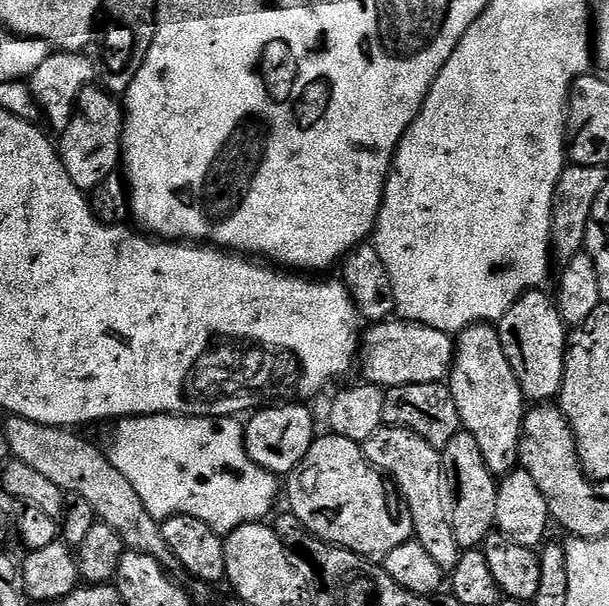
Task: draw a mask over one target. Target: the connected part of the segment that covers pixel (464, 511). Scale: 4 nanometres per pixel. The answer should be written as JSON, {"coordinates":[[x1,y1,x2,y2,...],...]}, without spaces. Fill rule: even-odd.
{"coordinates":[[461,430,450,438,450,442,442,449,446,478,452,484,454,494,454,538,458,538,461,550,476,550,483,545,485,538,496,528,496,511,498,510,497,477,490,474,486,466,486,458,482,458,482,446,474,438,474,434]]}

